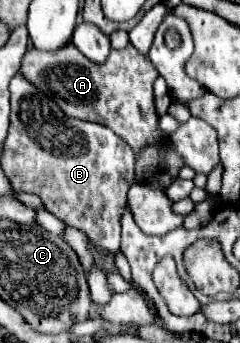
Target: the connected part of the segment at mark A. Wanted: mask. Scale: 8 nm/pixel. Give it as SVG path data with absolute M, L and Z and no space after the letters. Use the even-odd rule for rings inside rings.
M72 43L66 45L66 49L58 49L58 53L38 53L38 49L28 49L20 73L42 89L42 93L46 93L68 117L110 127L134 149L134 153L148 145L162 147L166 143L166 137L158 131L152 93L158 71L132 45L122 51L112 51L106 65L86 61Z

